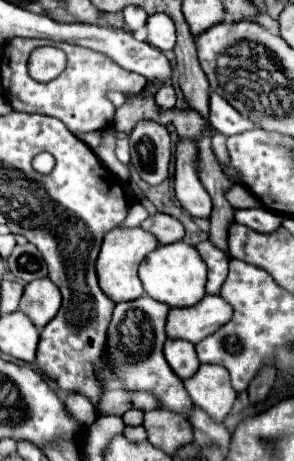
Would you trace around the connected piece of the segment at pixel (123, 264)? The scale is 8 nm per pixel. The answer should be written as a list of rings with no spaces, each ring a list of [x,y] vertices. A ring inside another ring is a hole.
[[[115,228],[115,230],[107,232],[99,258],[97,258],[97,278],[99,278],[101,290],[115,304],[137,300],[139,296],[145,294],[141,280],[137,276],[137,266],[151,250],[155,250],[155,246],[157,246],[155,236],[149,232],[143,232],[141,228]]]

